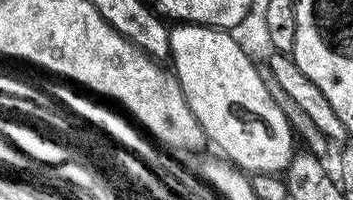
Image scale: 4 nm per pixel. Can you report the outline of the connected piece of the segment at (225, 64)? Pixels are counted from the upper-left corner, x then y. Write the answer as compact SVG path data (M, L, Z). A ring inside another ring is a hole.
M179 22L169 28L169 35L169 58L174 59L172 71L176 76L177 86L200 126L211 140L214 138L216 146L222 147L221 154L246 173L285 172L294 156L294 148L292 149L294 132L282 109L278 107L268 93L267 86L261 81L256 63L244 55L244 50L232 41L232 37L225 30Z

